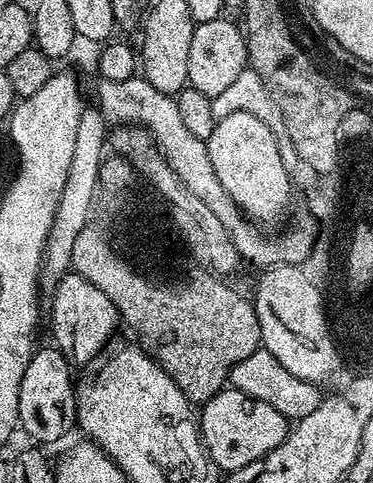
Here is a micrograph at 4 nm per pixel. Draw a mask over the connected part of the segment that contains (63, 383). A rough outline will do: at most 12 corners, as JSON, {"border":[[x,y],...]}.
{"border":[[40,346],[25,365],[19,427],[55,443],[76,426],[72,364]]}

